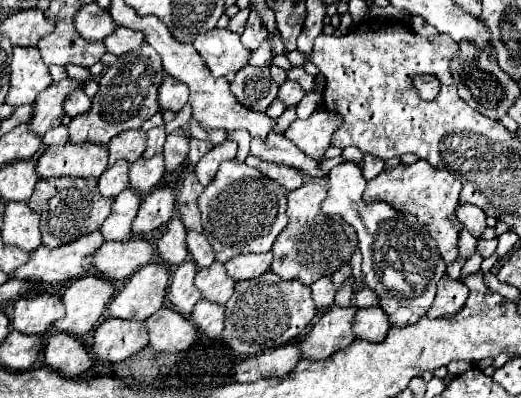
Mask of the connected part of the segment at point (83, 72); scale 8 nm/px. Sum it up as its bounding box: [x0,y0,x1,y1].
[67,65,91,83]

